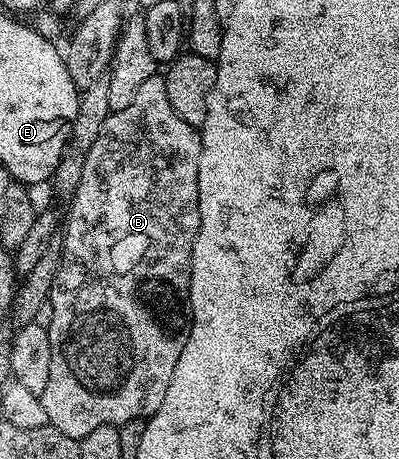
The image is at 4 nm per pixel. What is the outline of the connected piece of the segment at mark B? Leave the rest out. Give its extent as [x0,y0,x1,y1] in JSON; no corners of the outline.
[39,74,200,441]

